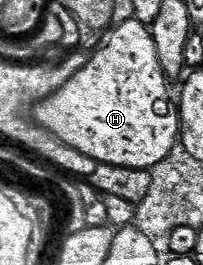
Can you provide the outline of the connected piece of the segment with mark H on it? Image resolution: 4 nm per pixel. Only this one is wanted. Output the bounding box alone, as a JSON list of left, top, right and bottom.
[33,19,179,170]

